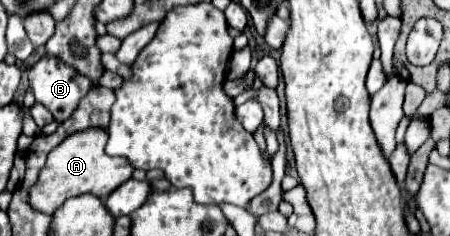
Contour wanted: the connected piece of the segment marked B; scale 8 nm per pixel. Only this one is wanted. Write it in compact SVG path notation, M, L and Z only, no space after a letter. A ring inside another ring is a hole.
M42 57L28 73L30 89L58 123L70 119L78 103L94 87L90 79L74 67L54 57Z

